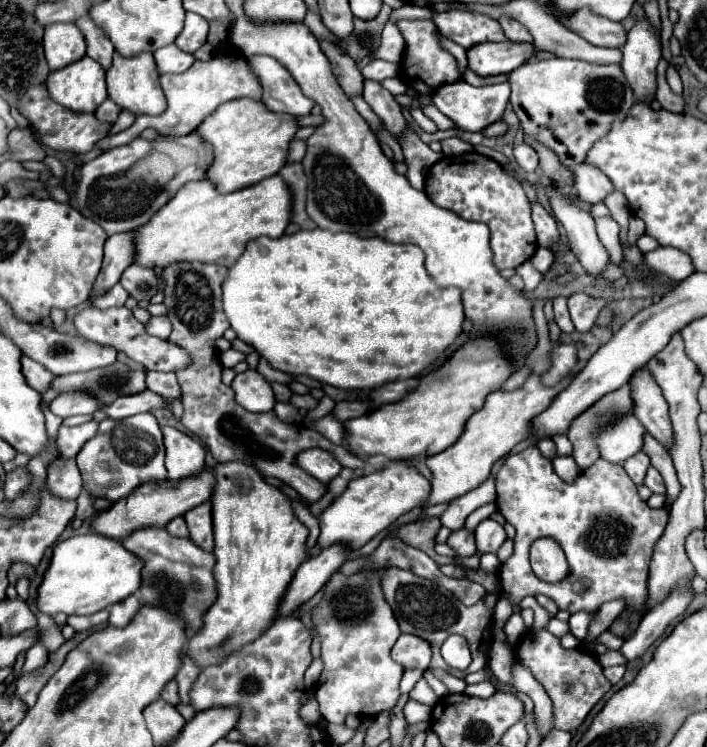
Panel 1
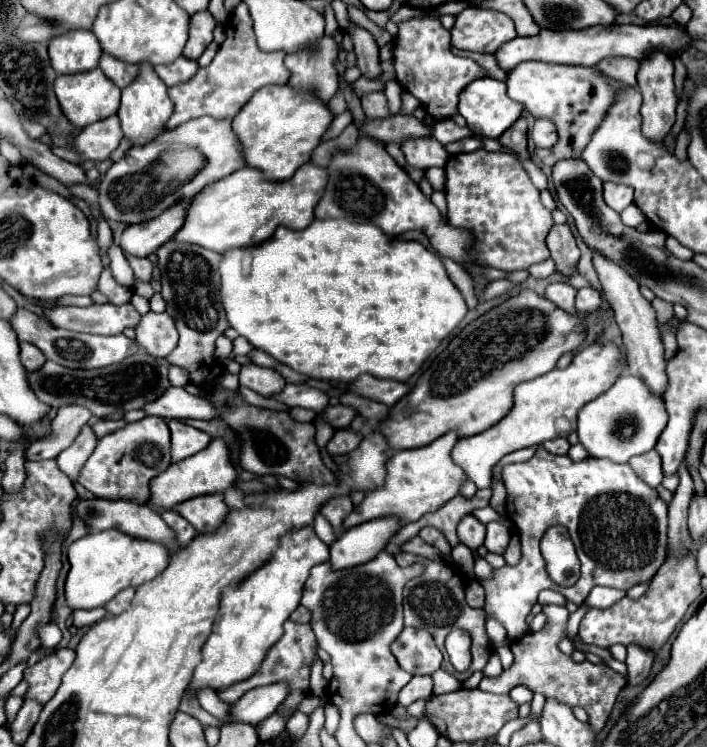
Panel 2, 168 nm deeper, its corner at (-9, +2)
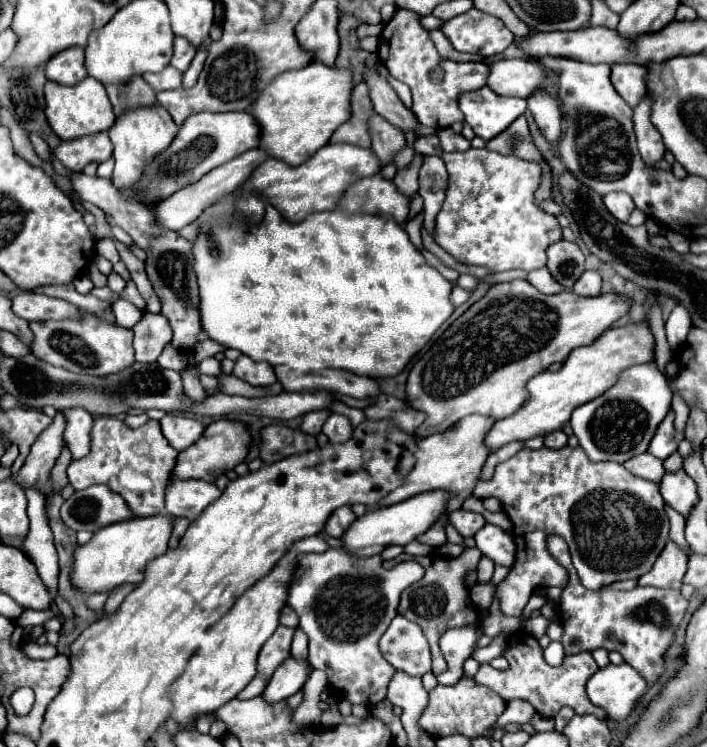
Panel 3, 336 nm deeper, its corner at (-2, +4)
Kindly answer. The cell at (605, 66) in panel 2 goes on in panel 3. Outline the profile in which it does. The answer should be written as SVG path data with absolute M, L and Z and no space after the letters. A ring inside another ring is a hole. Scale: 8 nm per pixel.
M613 64L611 82L631 108L635 108L645 96L645 72L645 66L639 64Z

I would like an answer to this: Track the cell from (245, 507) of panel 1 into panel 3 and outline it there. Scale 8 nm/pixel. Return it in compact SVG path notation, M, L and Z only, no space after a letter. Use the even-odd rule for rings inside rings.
M319 534L299 540L295 548L291 548L289 554L285 554L265 578L261 578L253 588L235 600L233 608L223 620L209 628L209 632L203 632L197 652L189 658L185 672L171 684L169 690L169 718L175 720L177 726L193 726L199 716L215 712L233 700L253 680L257 674L257 654L273 630L279 626L279 612L287 602L287 578L291 578L291 562L295 562L295 556L303 552L325 552L327 548L327 540Z

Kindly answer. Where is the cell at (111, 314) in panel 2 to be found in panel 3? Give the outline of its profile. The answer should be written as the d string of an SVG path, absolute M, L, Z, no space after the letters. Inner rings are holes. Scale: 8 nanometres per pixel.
M19 292L13 298L13 312L27 320L27 322L37 322L37 320L59 320L59 318L75 318L79 316L79 308L69 304L67 300L59 298L49 298L45 294L35 294L35 292Z

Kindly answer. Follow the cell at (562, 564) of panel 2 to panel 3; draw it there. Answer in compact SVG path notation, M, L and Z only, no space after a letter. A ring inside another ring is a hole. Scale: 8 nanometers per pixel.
M551 536L549 550L555 560L569 572L569 584L563 588L561 602L557 604L559 622L563 626L561 644L565 654L569 656L579 652L593 652L597 648L605 648L609 652L617 650L623 660L645 678L649 686L655 684L665 672L665 654L671 648L675 632L687 612L687 600L681 596L681 592L659 590L651 586L637 586L627 592L611 590L609 586L601 590L587 590L577 578L569 548L563 538Z

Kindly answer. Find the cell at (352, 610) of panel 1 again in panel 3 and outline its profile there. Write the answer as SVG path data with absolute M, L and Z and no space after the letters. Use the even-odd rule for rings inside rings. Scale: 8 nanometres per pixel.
M329 548L323 554L301 554L297 558L297 570L287 590L287 604L297 612L299 628L309 638L307 660L313 668L323 670L327 674L329 686L333 686L333 690L341 698L349 698L351 704L375 706L385 698L387 682L391 680L391 674L395 674L395 668L383 658L379 650L379 640L391 624L391 618L395 618L397 614L399 594L407 586L417 582L423 576L423 572L423 566L419 566L413 560L401 562L395 568L385 570L381 566L381 556L363 558L337 548Z

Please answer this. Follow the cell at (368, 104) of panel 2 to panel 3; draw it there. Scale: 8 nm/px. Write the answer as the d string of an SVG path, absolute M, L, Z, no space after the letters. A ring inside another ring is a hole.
M379 114L371 116L371 138L371 150L375 150L383 166L393 164L395 154L405 148L405 134L401 130L395 130L395 126L391 126L385 118L379 118Z

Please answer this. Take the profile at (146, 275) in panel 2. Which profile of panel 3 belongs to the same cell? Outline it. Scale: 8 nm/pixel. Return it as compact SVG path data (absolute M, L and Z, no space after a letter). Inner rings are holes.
M99 240L97 242L97 252L101 256L105 256L111 264L117 264L119 256L117 256L117 248L115 248L115 242L113 240Z

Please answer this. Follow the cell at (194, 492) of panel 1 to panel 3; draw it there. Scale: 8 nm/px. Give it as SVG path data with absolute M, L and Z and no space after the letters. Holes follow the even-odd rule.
M235 420L211 422L195 444L191 444L187 450L179 452L173 476L181 478L181 480L199 478L205 482L215 482L215 478L221 476L225 470L231 470L245 460L249 446L251 446L251 434L243 422L235 422Z

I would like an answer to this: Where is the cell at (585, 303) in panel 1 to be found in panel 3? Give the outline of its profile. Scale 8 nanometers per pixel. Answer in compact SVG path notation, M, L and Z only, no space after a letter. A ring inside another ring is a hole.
M585 272L573 286L573 292L579 296L595 296L601 294L601 276L597 272Z

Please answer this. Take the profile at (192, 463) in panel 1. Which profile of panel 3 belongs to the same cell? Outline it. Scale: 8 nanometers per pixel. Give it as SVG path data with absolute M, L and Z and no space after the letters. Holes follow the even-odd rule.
M165 414L159 424L161 424L163 436L179 452L185 450L187 446L191 446L193 442L197 442L205 430L205 426L199 420L189 418L185 414Z

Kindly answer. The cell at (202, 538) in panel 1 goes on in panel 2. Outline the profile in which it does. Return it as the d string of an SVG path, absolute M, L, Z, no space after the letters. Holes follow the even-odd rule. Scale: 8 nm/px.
M210 494L186 500L176 508L176 512L180 512L200 534L216 532L228 516L228 508L224 504L222 494Z

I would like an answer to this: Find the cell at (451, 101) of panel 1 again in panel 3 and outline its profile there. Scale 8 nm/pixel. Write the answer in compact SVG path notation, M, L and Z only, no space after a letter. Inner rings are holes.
M487 86L459 98L459 108L465 114L465 122L485 142L503 132L513 120L527 110L527 100L507 98L493 94Z

